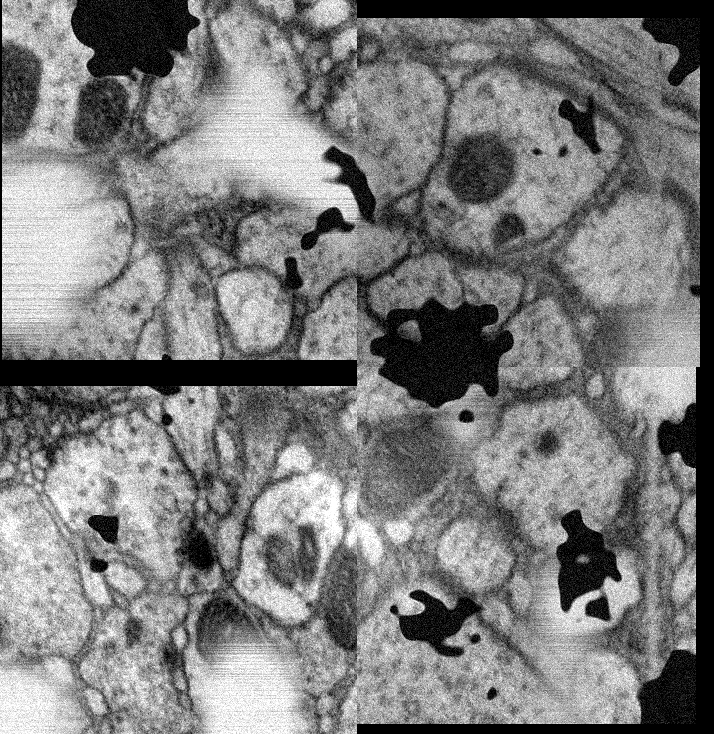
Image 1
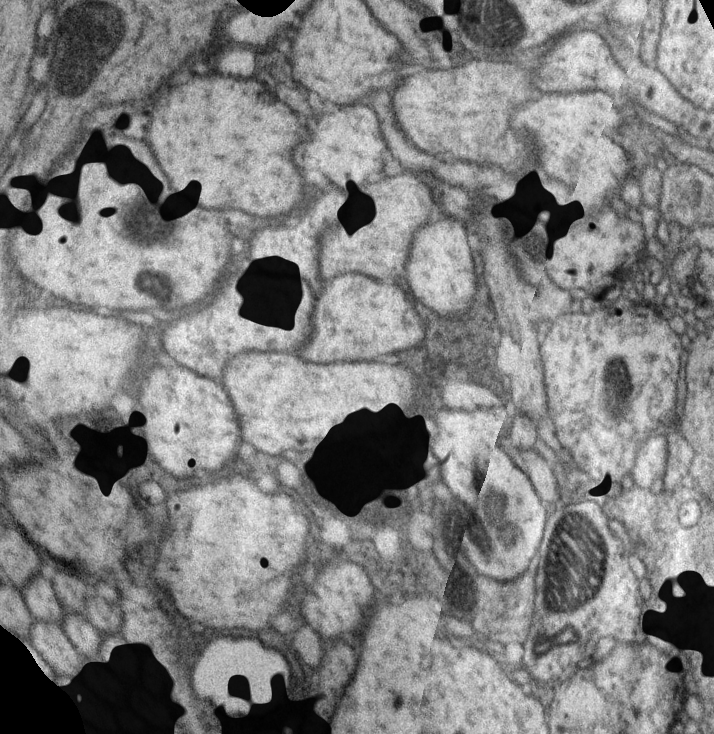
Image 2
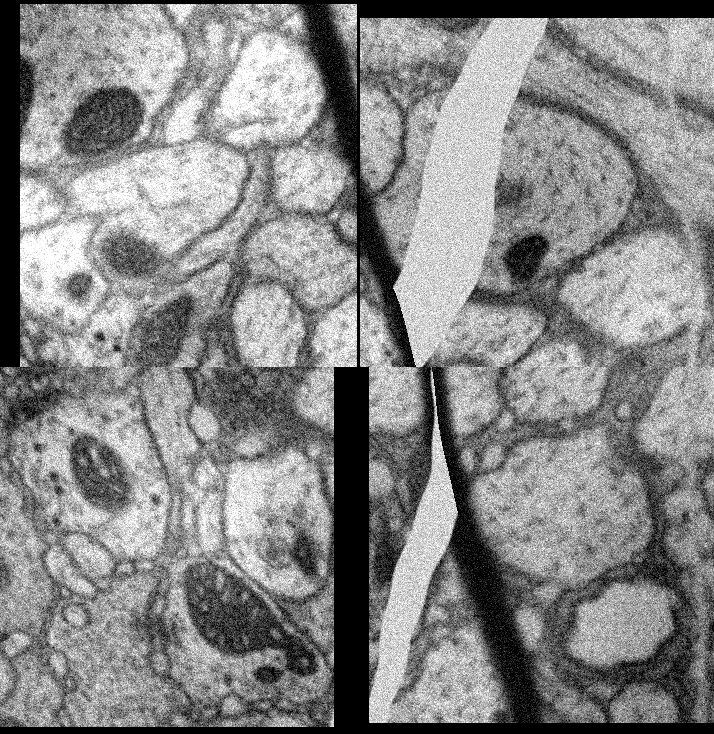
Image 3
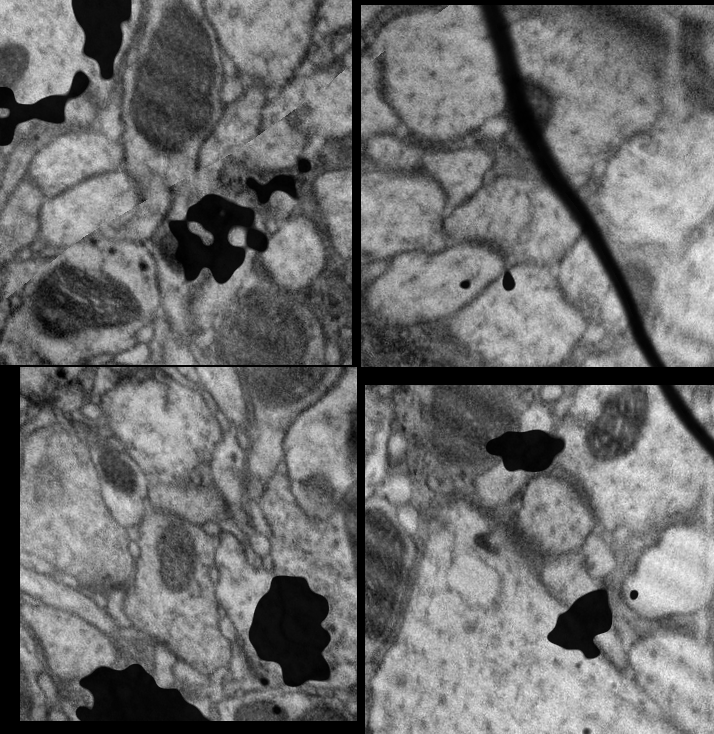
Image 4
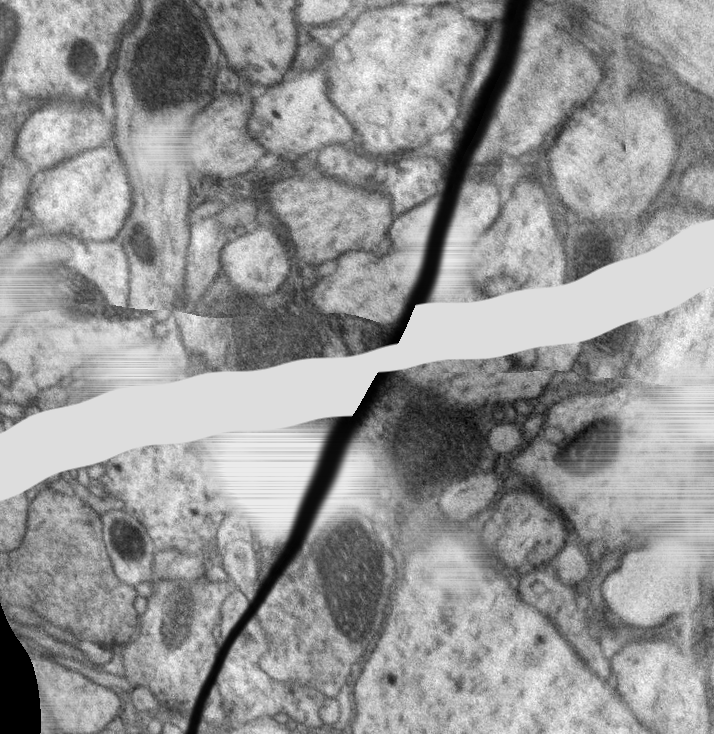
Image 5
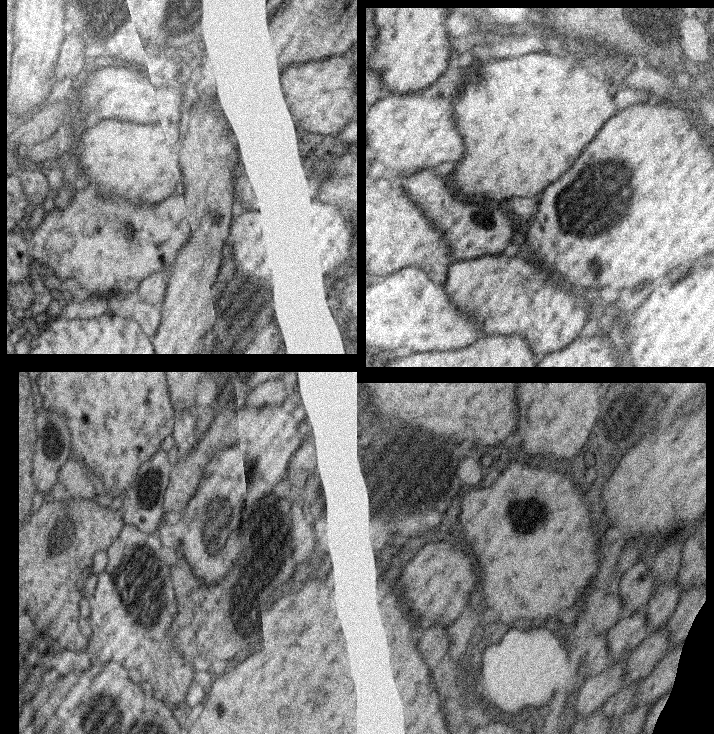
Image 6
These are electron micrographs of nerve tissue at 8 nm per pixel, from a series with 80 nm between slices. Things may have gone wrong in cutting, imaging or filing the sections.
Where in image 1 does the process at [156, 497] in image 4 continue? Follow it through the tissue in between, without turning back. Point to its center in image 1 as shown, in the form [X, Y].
[130, 582]

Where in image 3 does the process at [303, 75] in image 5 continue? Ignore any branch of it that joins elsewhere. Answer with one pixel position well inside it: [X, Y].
[314, 181]

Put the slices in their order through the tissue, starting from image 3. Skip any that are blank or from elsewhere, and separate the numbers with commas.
3, 2, 1, 6, 5, 4

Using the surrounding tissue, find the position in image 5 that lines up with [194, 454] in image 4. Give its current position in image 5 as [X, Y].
[200, 513]

